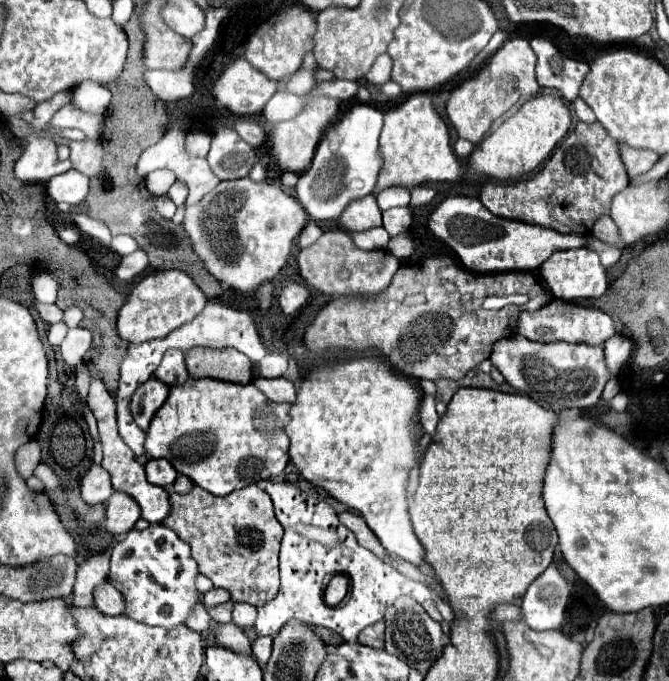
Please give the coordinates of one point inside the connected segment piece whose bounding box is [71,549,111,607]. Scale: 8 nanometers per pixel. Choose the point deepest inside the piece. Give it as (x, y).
(93, 571)

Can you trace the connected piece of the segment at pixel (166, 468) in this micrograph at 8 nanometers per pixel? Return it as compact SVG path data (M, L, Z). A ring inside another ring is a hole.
M149 459L149 463L145 465L145 473L147 473L147 481L159 487L173 485L177 477L177 471L173 469L173 465L165 459Z

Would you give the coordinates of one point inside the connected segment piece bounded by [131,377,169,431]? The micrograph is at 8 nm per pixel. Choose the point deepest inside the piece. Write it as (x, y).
(150, 396)

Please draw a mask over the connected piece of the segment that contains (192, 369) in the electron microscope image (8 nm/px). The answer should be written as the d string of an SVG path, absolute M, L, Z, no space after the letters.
M195 347L185 355L187 371L193 379L211 377L229 383L249 383L251 381L251 361L237 349L203 349Z

